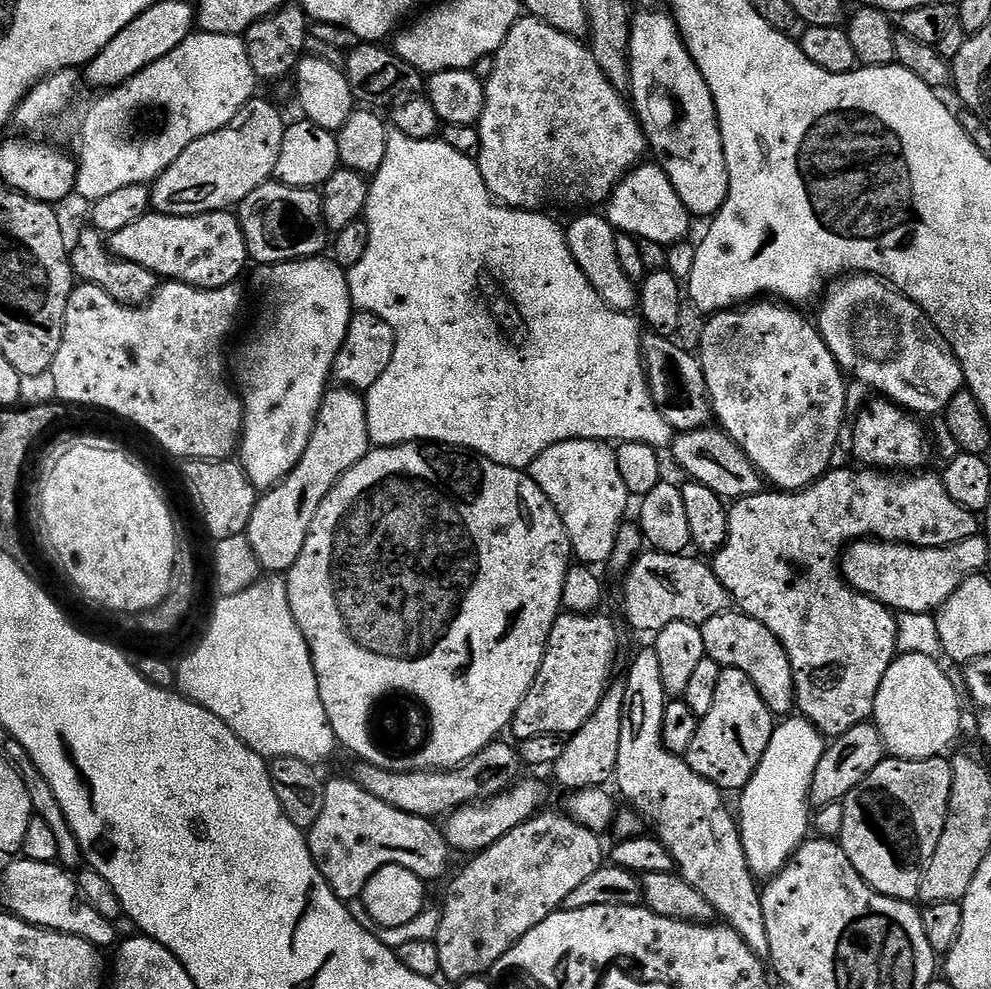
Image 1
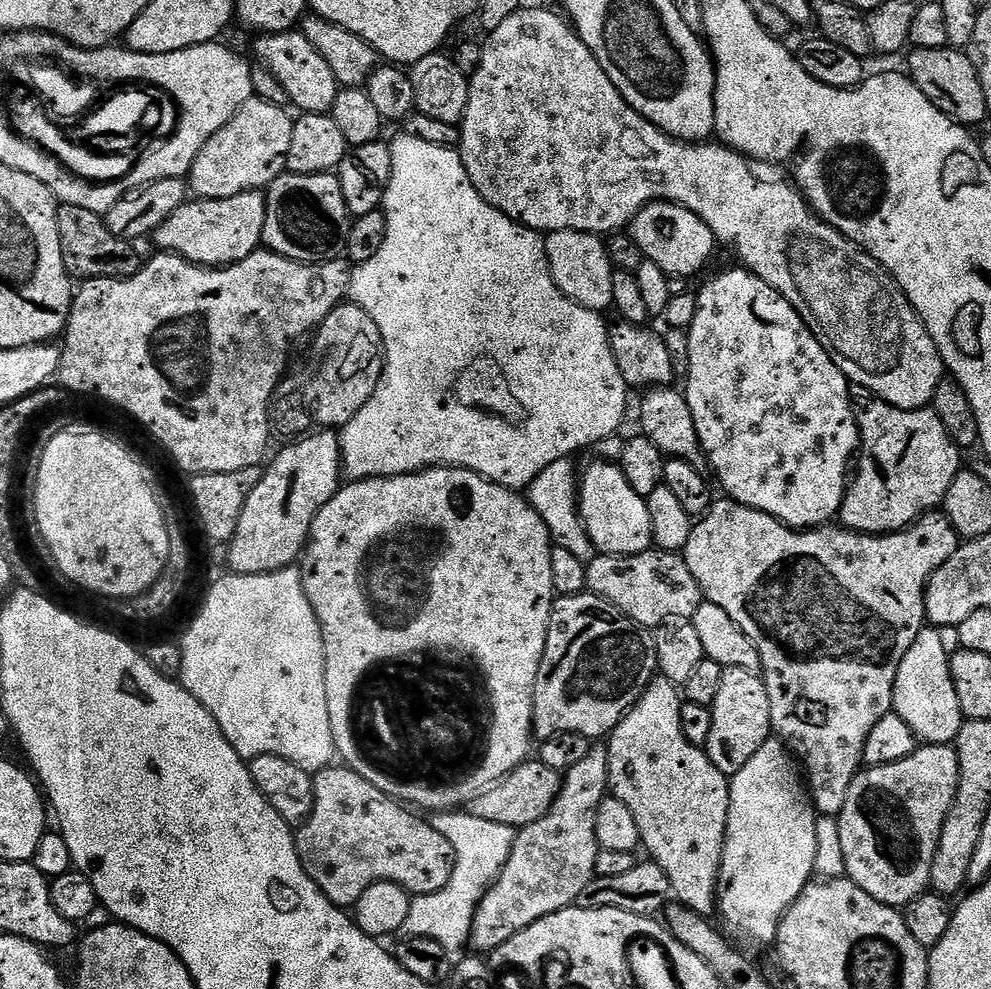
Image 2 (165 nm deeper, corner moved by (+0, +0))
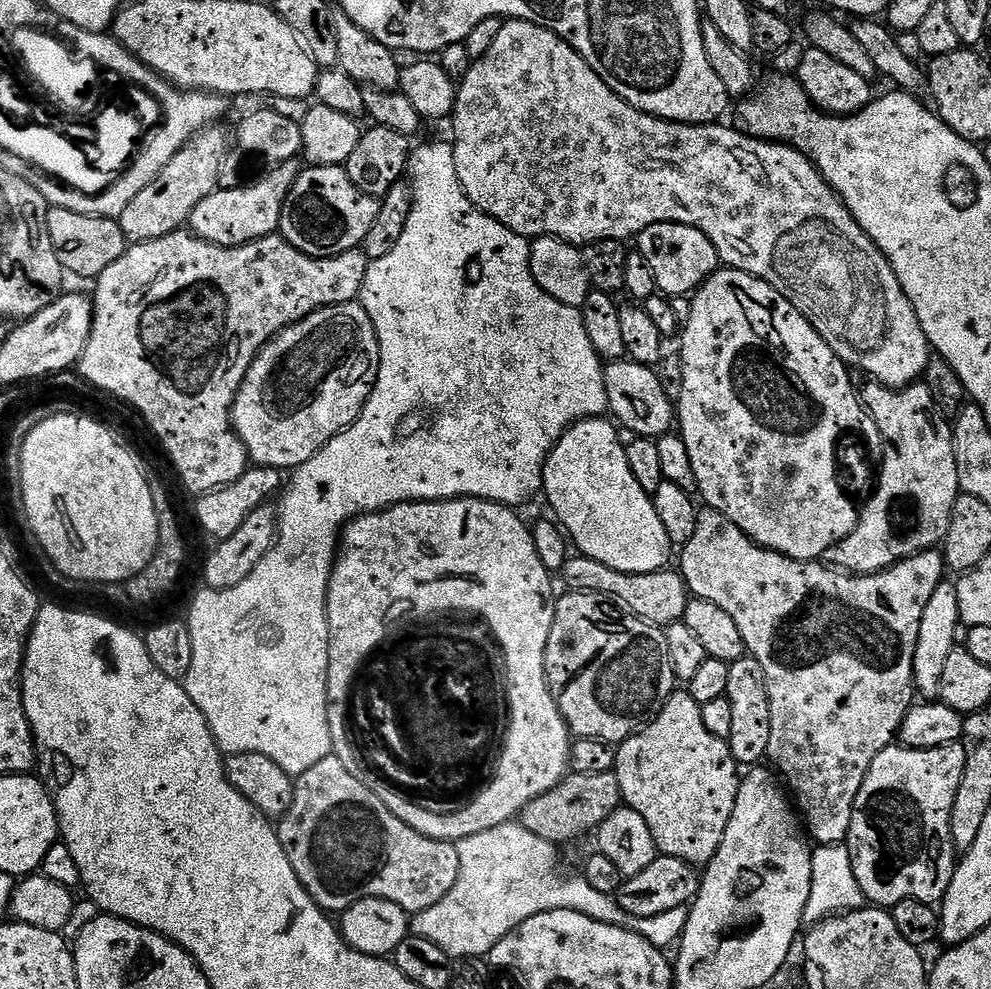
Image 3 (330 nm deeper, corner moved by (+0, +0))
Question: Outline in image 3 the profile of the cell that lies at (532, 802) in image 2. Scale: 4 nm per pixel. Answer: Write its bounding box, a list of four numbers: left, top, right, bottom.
[518,771,621,846]

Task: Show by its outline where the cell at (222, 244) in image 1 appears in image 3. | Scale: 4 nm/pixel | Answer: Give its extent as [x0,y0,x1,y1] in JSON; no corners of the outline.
[187,159,302,248]

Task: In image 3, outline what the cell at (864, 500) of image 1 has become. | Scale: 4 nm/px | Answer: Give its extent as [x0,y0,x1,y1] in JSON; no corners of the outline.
[678,507,946,845]

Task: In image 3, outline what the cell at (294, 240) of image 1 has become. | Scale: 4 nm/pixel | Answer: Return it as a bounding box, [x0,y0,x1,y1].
[278,166,379,260]

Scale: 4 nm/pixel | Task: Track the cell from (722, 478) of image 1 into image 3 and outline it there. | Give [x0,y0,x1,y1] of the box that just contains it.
[604,358,678,438]

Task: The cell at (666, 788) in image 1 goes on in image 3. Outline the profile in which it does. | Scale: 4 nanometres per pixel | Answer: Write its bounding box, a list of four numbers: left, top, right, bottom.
[614,691,742,866]

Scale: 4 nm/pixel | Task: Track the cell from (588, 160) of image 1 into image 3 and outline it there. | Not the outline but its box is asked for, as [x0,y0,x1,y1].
[450,19,930,388]

